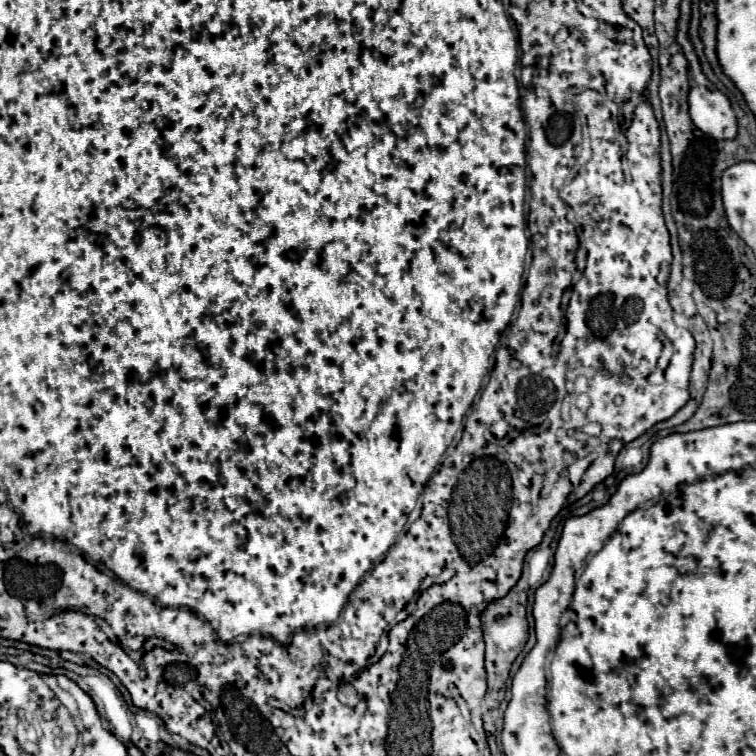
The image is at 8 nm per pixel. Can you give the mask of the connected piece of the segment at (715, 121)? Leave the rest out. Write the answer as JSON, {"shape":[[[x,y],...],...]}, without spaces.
{"shape":[[[687,48],[685,54],[693,76],[693,88],[689,92],[689,114],[693,124],[715,140],[733,140],[739,128],[729,98],[703,74],[695,50]]]}

